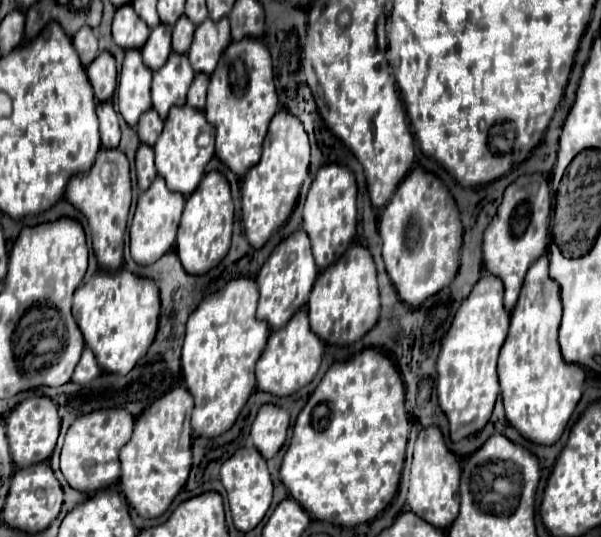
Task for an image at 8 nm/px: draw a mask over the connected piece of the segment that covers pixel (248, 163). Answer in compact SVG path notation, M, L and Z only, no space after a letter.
M241 39L229 43L217 71L213 71L207 89L207 121L215 125L215 155L235 173L245 175L261 157L261 145L271 117L277 111L277 91L273 61L261 39Z

